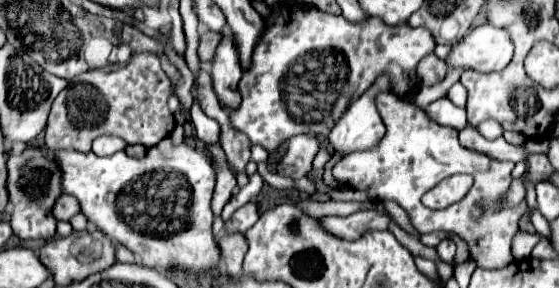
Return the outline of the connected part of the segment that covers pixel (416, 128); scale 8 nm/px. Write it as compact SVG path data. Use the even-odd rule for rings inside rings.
M393 93L381 95L381 99L377 99L377 109L387 129L379 147L343 157L333 167L333 177L341 183L349 183L357 191L365 191L371 201L397 201L409 213L413 227L421 235L433 231L457 233L469 245L471 259L481 269L489 269L489 263L509 263L507 247L511 247L513 237L519 231L519 219L527 213L527 201L521 201L515 207L501 207L501 201L511 187L515 163L497 161L485 153L463 147L455 129L431 121L423 109ZM457 173L469 173L475 179L475 185L459 203L441 211L421 205L421 195Z

